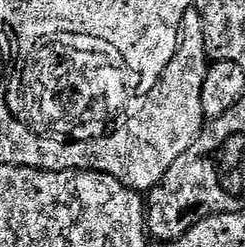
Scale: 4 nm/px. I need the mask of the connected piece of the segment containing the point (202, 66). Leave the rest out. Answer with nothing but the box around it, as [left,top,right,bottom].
[58,21,210,192]

